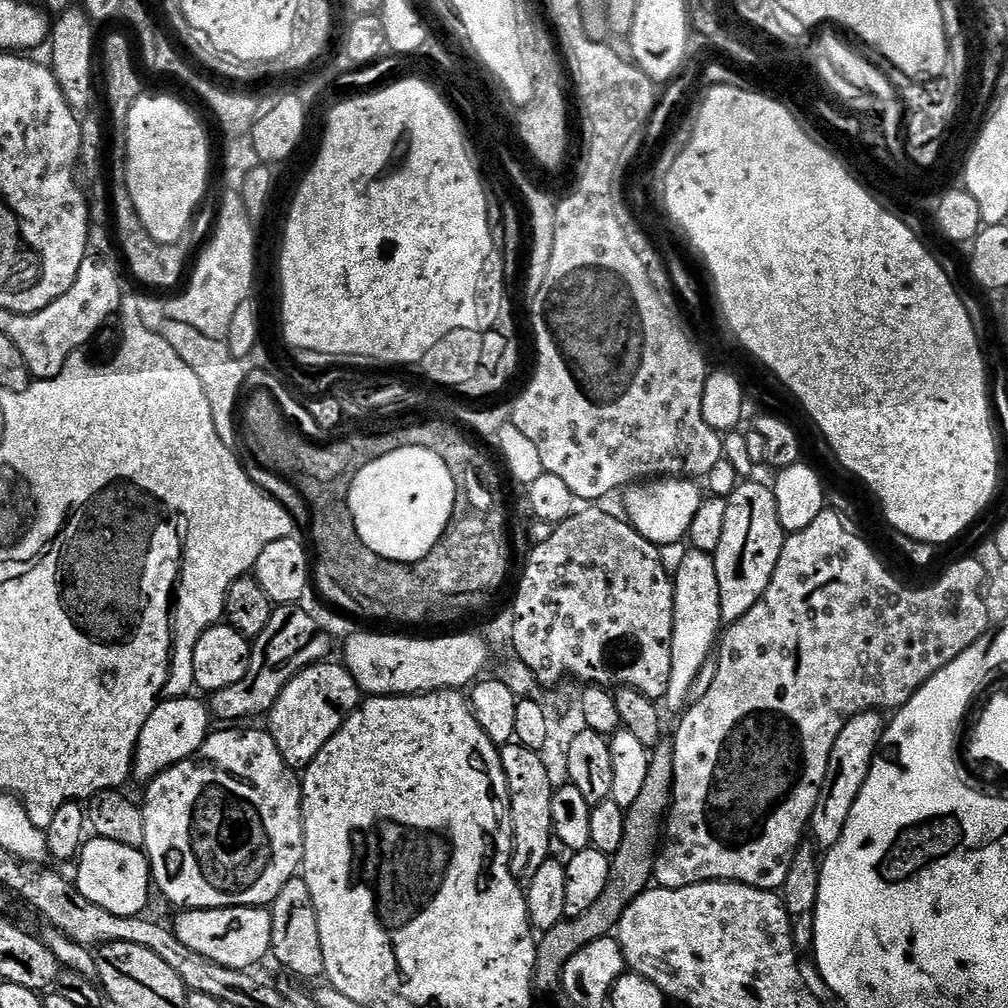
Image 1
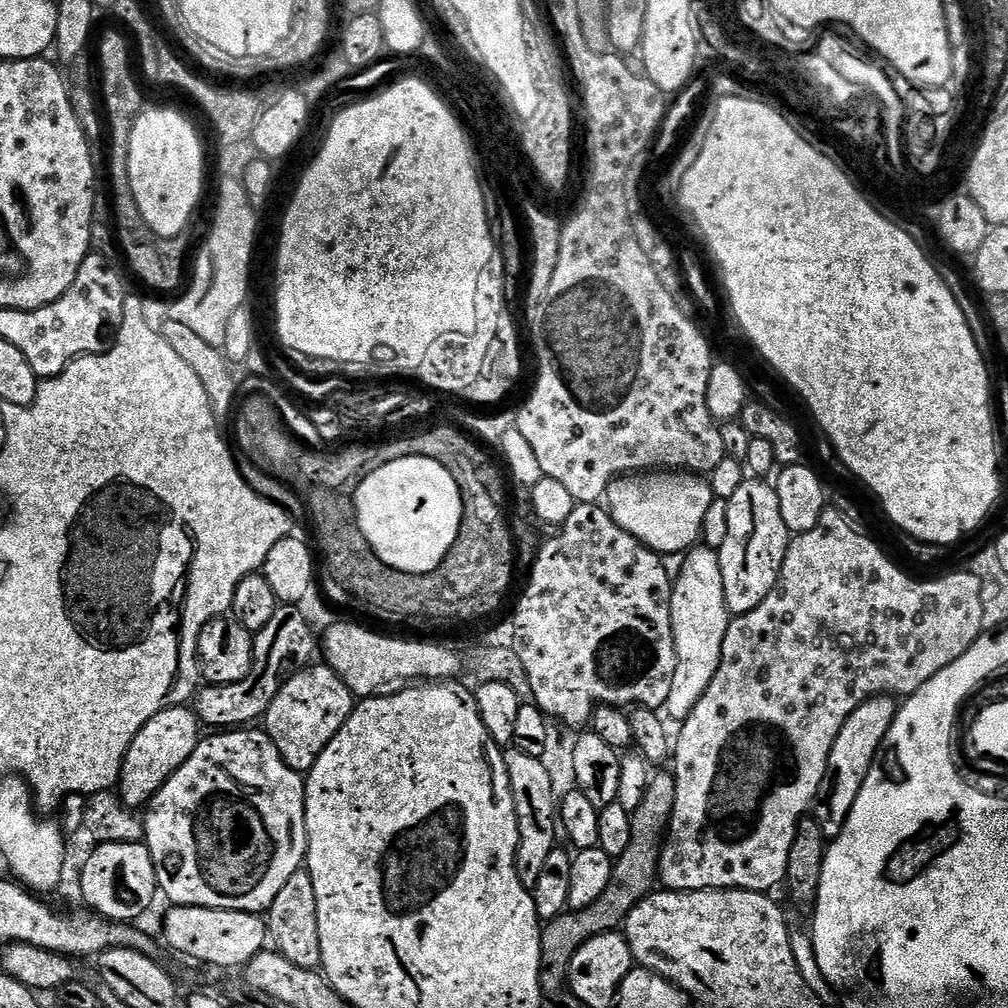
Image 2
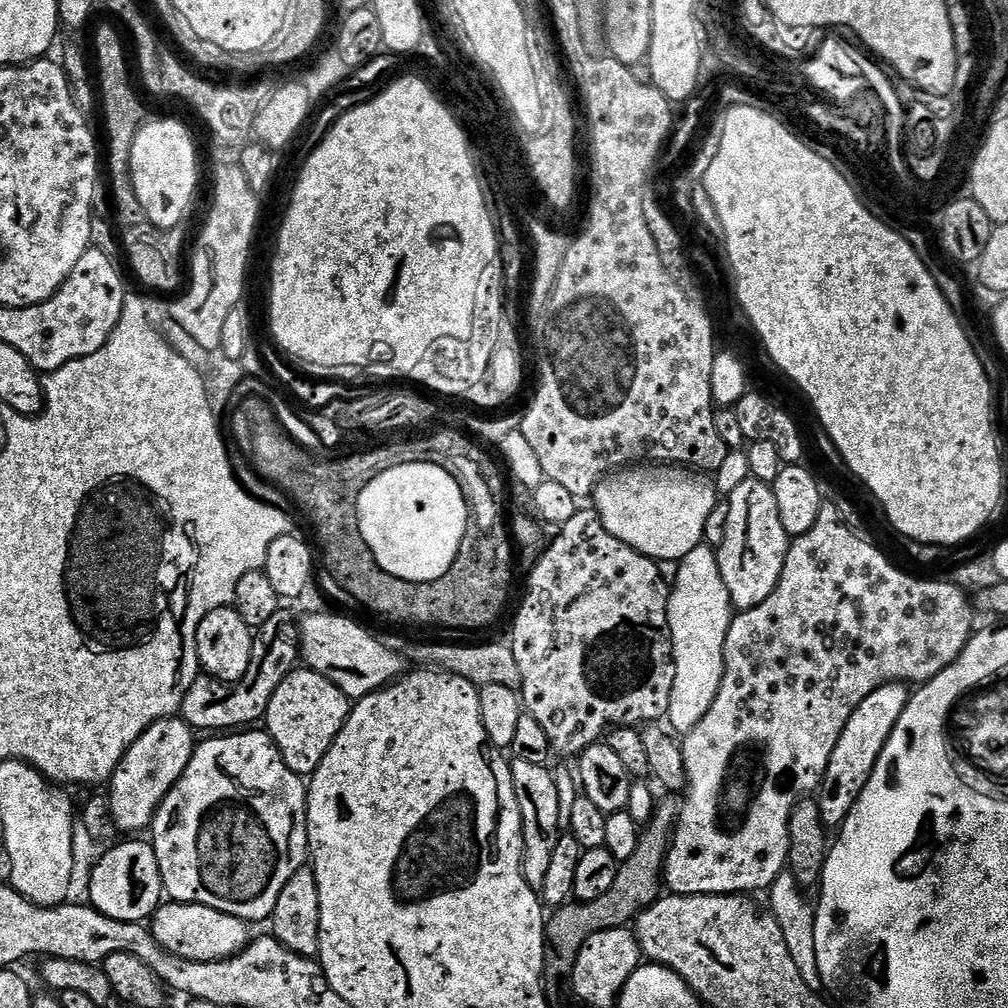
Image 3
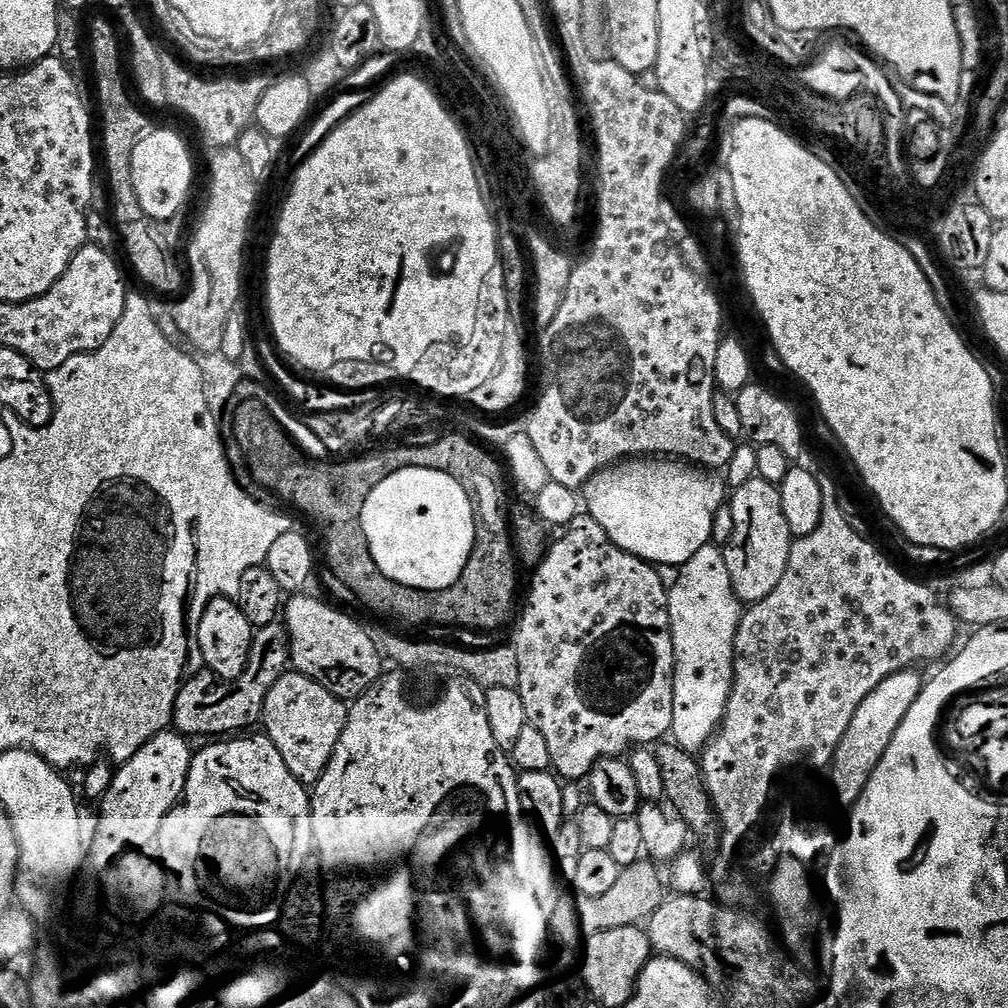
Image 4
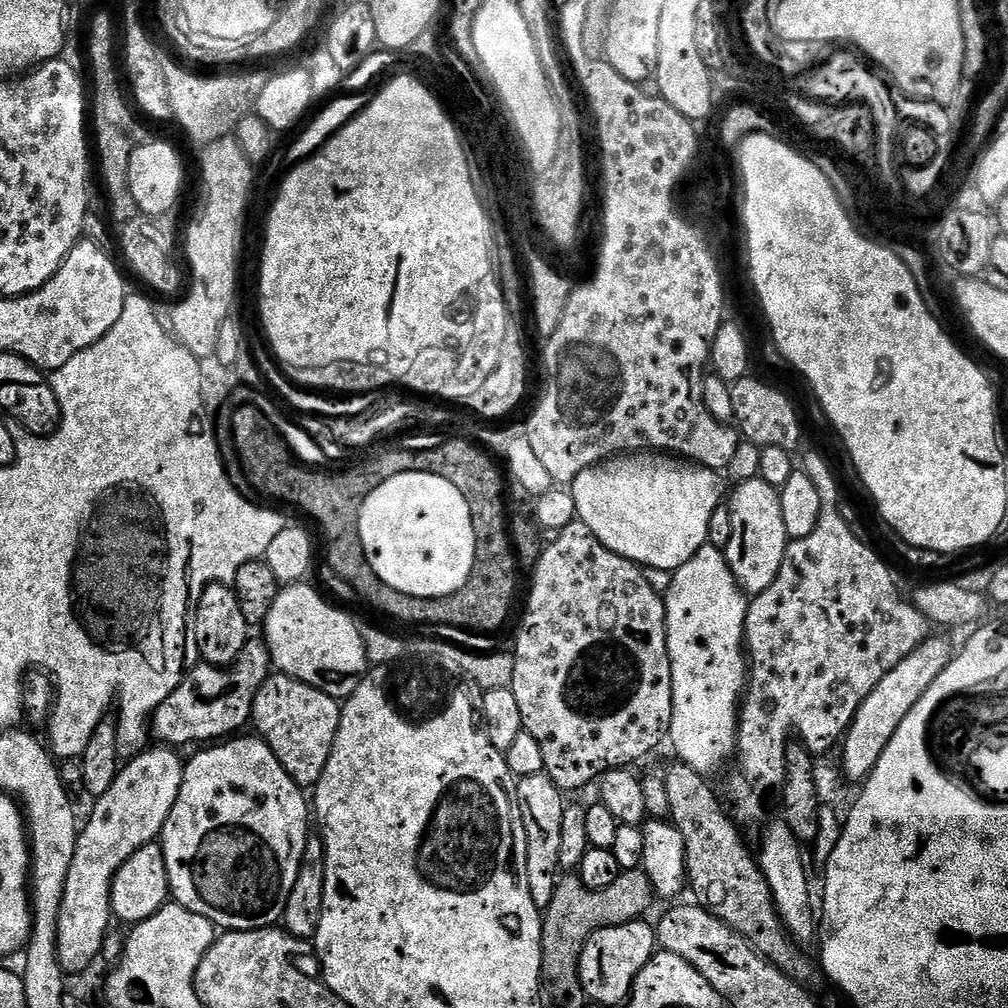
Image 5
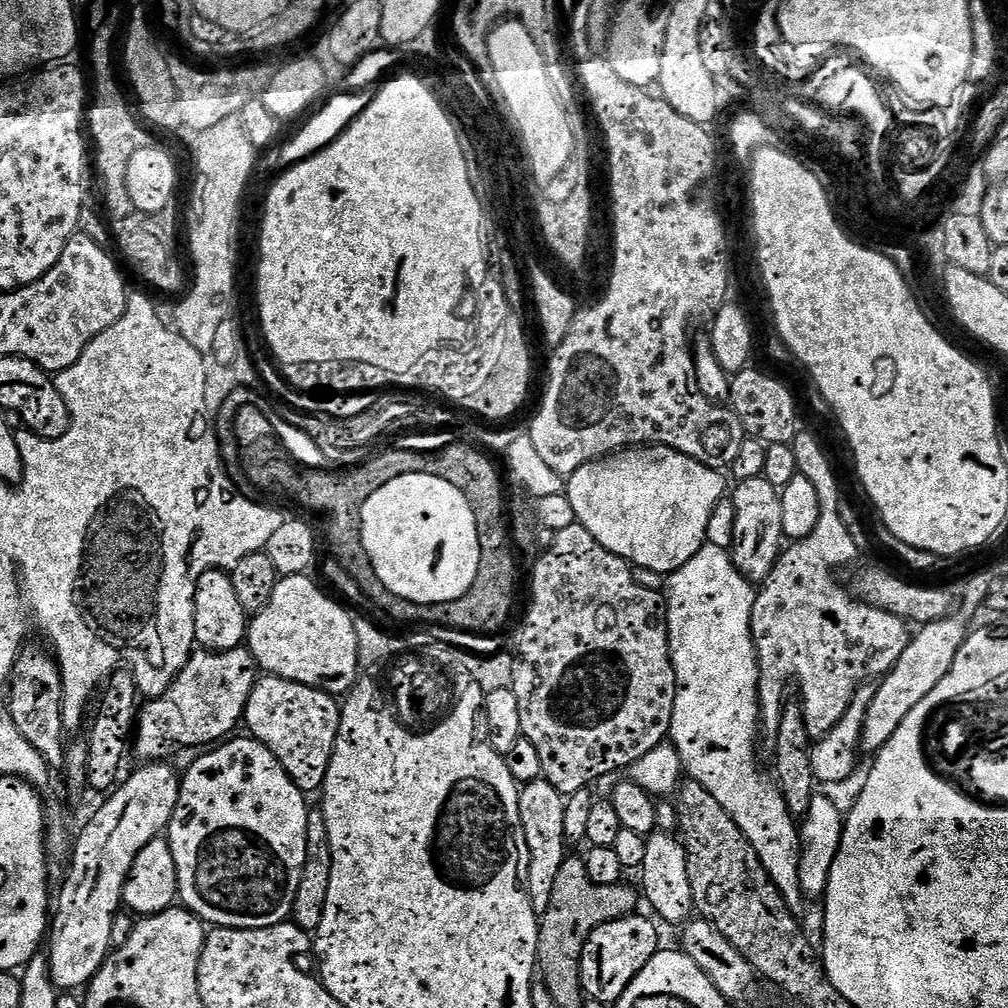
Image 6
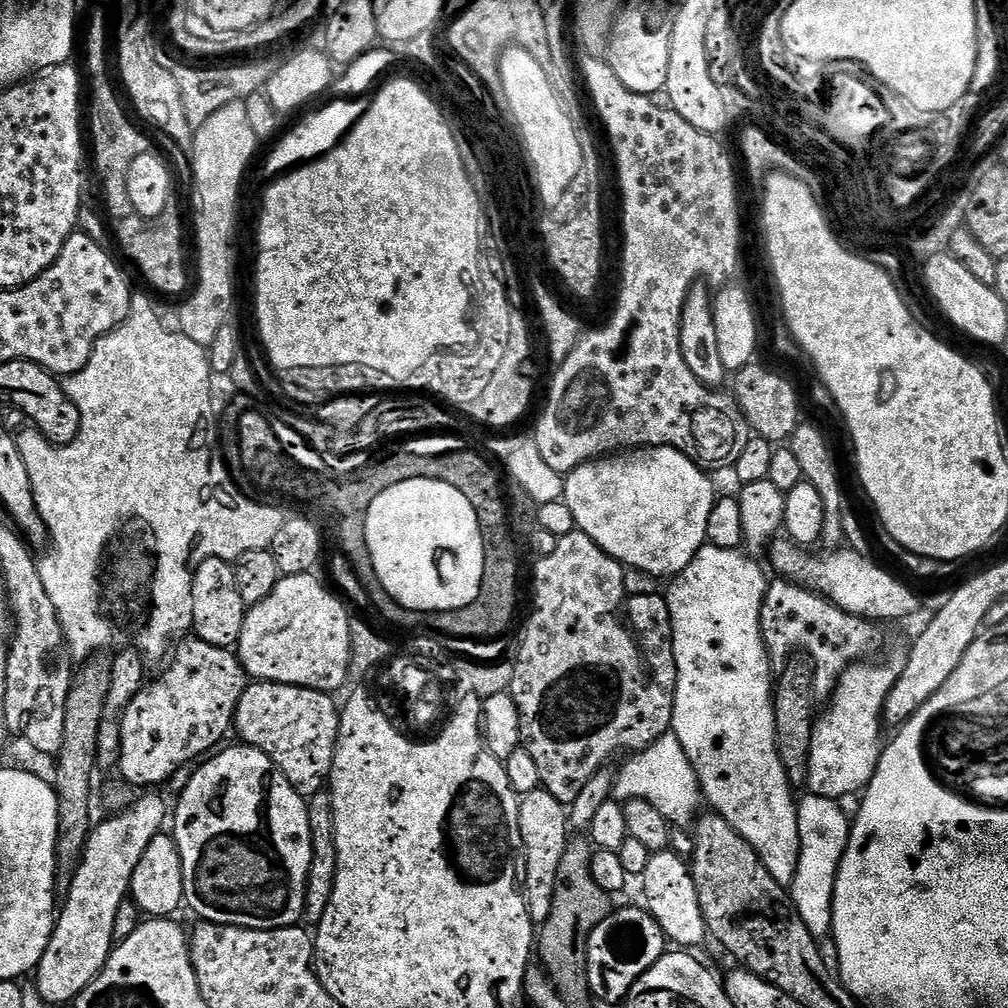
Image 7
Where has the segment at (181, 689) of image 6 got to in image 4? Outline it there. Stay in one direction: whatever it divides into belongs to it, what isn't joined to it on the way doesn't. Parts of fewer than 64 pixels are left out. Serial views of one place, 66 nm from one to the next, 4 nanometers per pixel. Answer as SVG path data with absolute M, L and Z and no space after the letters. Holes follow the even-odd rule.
M277 622L265 628L255 629L252 645L250 646L250 658L246 662L246 670L238 679L231 682L222 682L211 672L201 670L184 681L182 690L176 699L176 705L172 710L172 724L175 731L185 738L193 738L192 736L224 738L229 734L239 733L236 732L239 728L250 727L255 720L257 723L264 715L264 699L266 694L270 692L270 686L274 686L274 682L278 682L278 678L284 675L289 664L288 630L283 623Z

